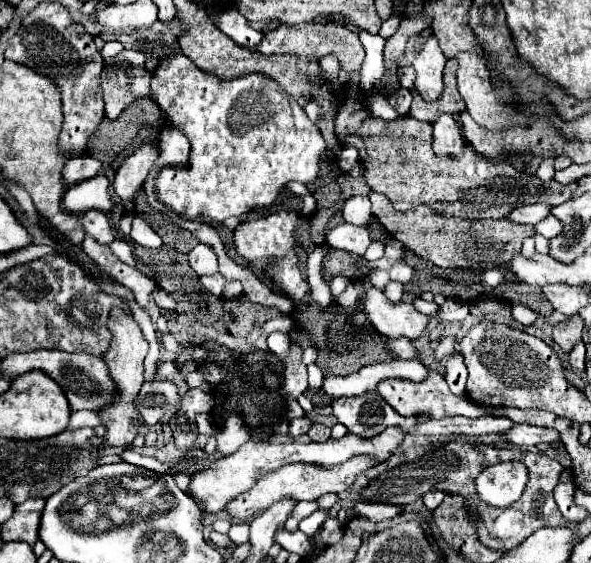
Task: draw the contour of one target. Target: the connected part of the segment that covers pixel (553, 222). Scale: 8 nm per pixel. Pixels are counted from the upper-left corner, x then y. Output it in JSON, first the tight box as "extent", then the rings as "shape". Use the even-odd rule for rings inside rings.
{"extent":[537,215,563,239],"shape":[[[549,215],[547,219],[541,221],[541,225],[537,225],[537,231],[539,231],[541,235],[545,235],[547,239],[553,239],[553,237],[557,237],[557,235],[563,231],[563,225],[561,225],[561,221],[559,221],[557,217]]]}

